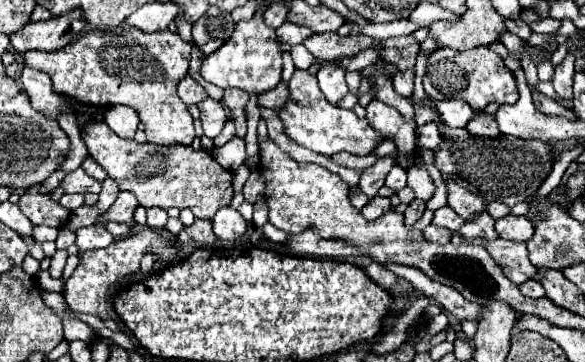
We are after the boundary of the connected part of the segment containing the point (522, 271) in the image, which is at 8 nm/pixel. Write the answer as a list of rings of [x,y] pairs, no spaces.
[[[496,239],[492,243],[482,243],[482,245],[486,245],[490,255],[496,259],[496,263],[500,263],[504,275],[512,279],[512,283],[522,285],[534,279],[534,275],[538,273],[538,269],[528,259],[528,251],[524,243],[520,245],[506,239]]]

